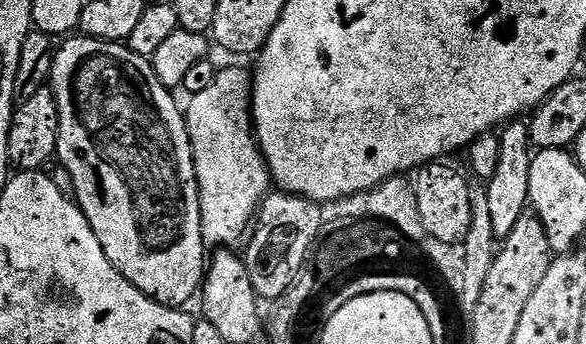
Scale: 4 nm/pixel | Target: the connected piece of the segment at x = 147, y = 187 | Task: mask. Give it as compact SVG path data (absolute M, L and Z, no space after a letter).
M70 35L57 46L52 63L52 71L48 82L54 90L54 98L58 104L58 152L57 160L62 160L64 168L70 172L70 181L74 184L73 196L82 210L96 239L100 239L100 247L104 247L104 255L114 265L128 283L132 283L146 297L156 303L166 305L169 309L182 309L190 300L199 296L203 280L208 268L208 246L202 238L202 212L200 211L200 195L198 194L198 176L194 170L194 148L190 146L190 132L186 130L186 119L183 110L174 102L175 94L156 79L153 64L147 58L136 55L125 44L117 41L98 41L95 37Z

